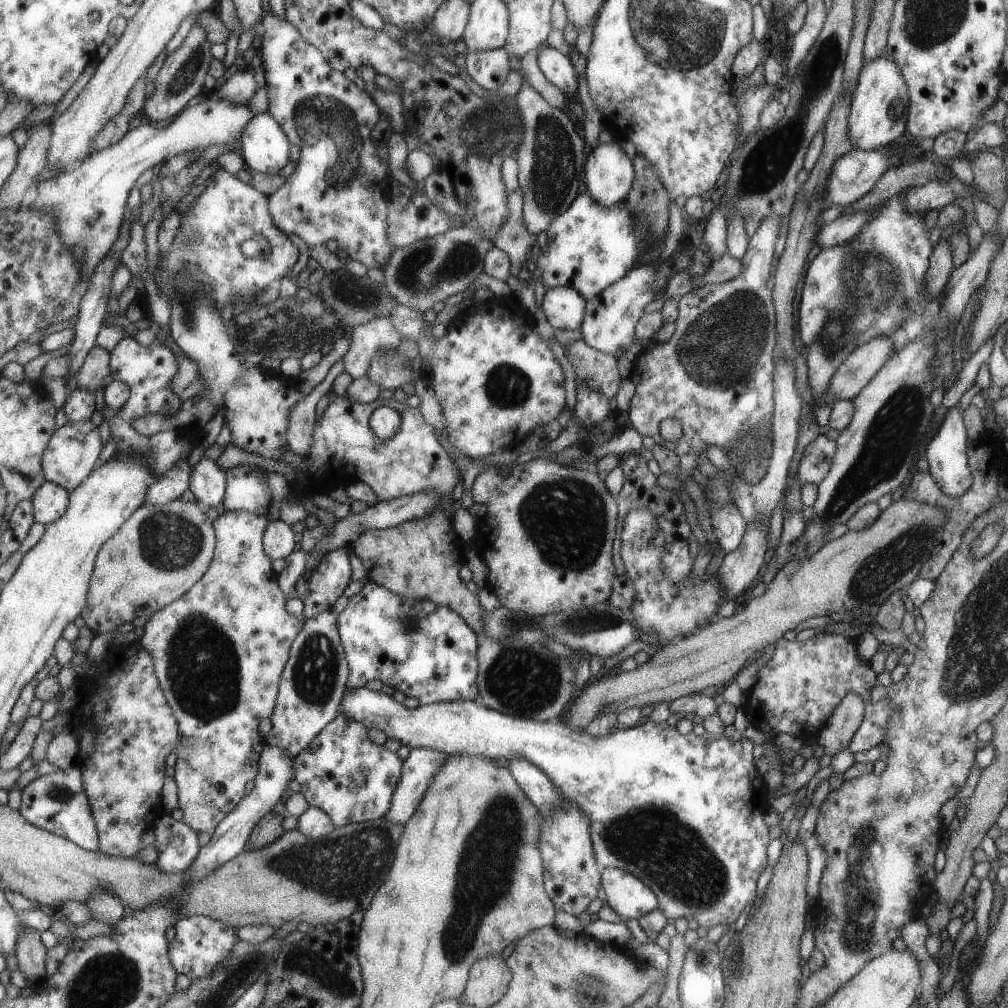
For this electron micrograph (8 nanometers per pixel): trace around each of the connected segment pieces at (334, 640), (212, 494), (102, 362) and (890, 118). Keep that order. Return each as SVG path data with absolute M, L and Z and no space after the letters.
M333 609L324 610L314 617L305 619L304 628L293 641L290 660L282 674L278 705L270 716L273 730L266 736L267 742L280 749L287 750L296 757L310 742L341 712L340 707L349 690L348 680L351 674L350 662L346 657L339 628L339 613Z
M202 457L192 468L190 490L197 502L205 506L217 506L224 501L228 487L226 470L215 460Z
M98 346L93 347L87 355L83 366L77 372L77 387L89 389L101 397L106 386L105 378L112 376L111 359L112 351L108 352Z
M881 54L869 64L862 65L852 90L850 104L848 126L853 150L871 151L881 148L902 134L906 126L910 97L902 73L891 57Z

